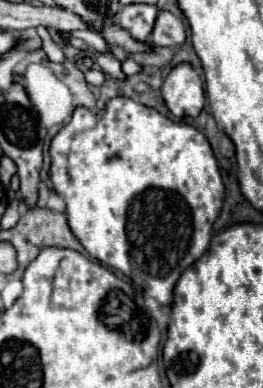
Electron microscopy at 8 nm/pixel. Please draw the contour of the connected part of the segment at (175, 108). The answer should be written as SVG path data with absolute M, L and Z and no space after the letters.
M189 63L177 65L165 77L161 95L175 117L197 117L205 103L201 77Z

